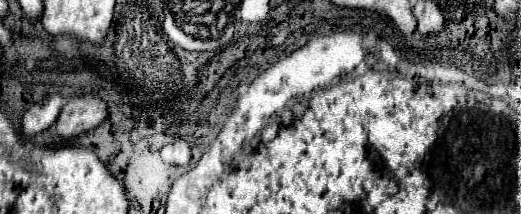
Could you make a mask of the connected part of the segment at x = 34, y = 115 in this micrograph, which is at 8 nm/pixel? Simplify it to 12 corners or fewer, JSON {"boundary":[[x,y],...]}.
{"boundary":[[60,96],[32,106],[20,130],[36,136],[50,128],[62,108]]}

